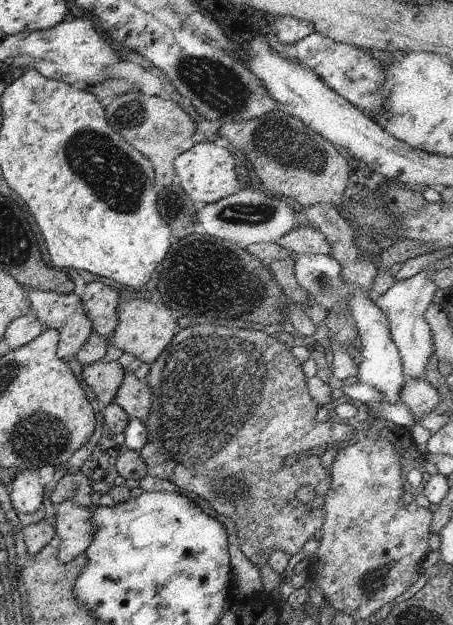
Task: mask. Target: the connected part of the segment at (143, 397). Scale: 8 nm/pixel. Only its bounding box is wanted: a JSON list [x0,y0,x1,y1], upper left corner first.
[114,368,152,424]

